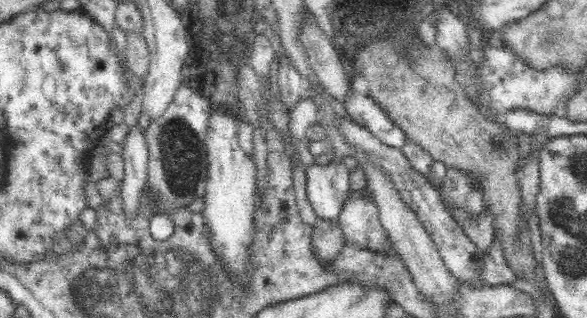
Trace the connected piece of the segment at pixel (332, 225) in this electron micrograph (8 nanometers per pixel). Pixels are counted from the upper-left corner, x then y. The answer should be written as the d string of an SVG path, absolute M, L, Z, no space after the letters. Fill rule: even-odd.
M317 218L313 225L313 244L319 259L334 260L345 243L343 231L338 227L337 220Z

